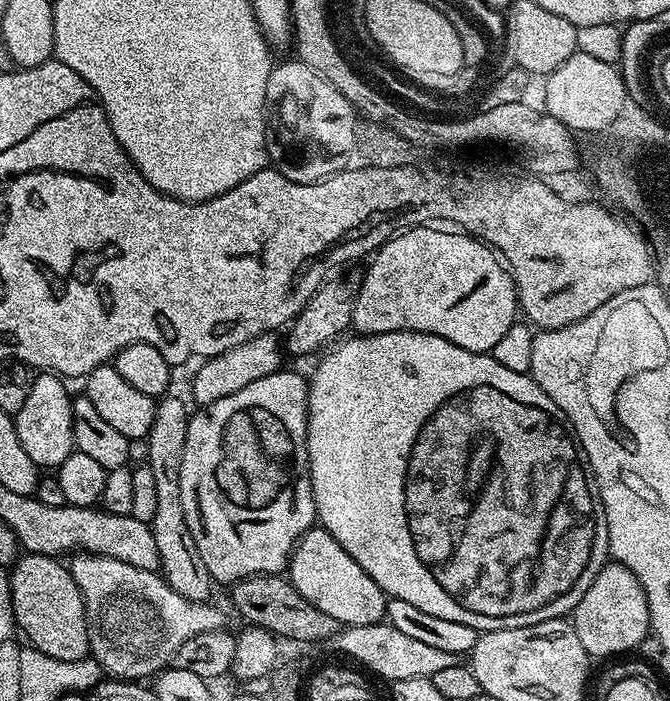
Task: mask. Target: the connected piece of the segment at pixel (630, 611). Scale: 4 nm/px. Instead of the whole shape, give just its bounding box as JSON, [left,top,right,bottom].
[570,562,652,657]

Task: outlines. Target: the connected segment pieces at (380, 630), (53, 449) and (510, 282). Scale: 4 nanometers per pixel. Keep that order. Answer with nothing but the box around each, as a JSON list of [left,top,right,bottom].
[[334,622,458,682],[14,372,74,470],[351,226,518,353]]

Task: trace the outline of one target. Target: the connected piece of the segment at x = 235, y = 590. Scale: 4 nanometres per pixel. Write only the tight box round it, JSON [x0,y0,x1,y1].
[230,575,342,644]

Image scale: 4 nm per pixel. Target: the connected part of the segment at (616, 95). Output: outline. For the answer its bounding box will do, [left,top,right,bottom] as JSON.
[543,50,630,134]

